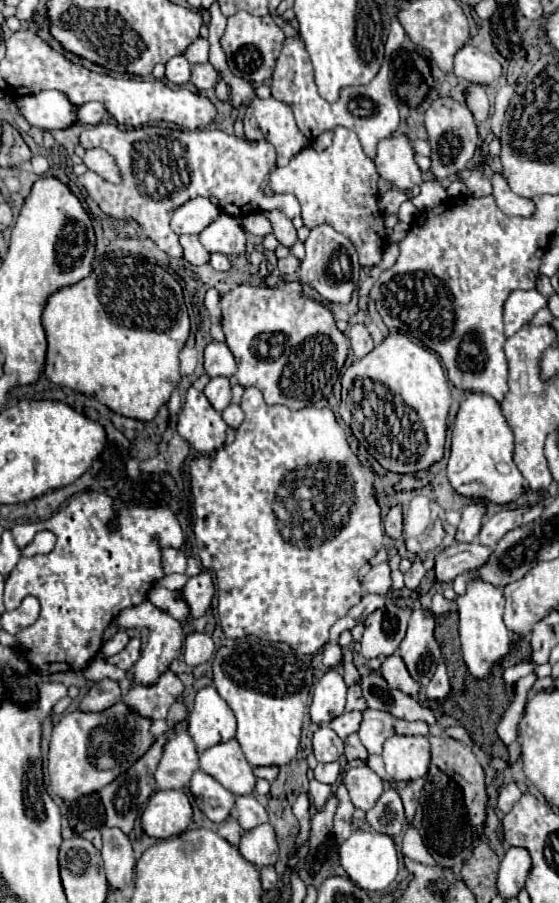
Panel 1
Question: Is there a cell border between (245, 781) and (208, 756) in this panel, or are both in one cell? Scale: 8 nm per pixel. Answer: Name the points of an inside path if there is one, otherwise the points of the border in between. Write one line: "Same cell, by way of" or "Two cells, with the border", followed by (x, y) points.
Same cell, by way of (224, 776)

